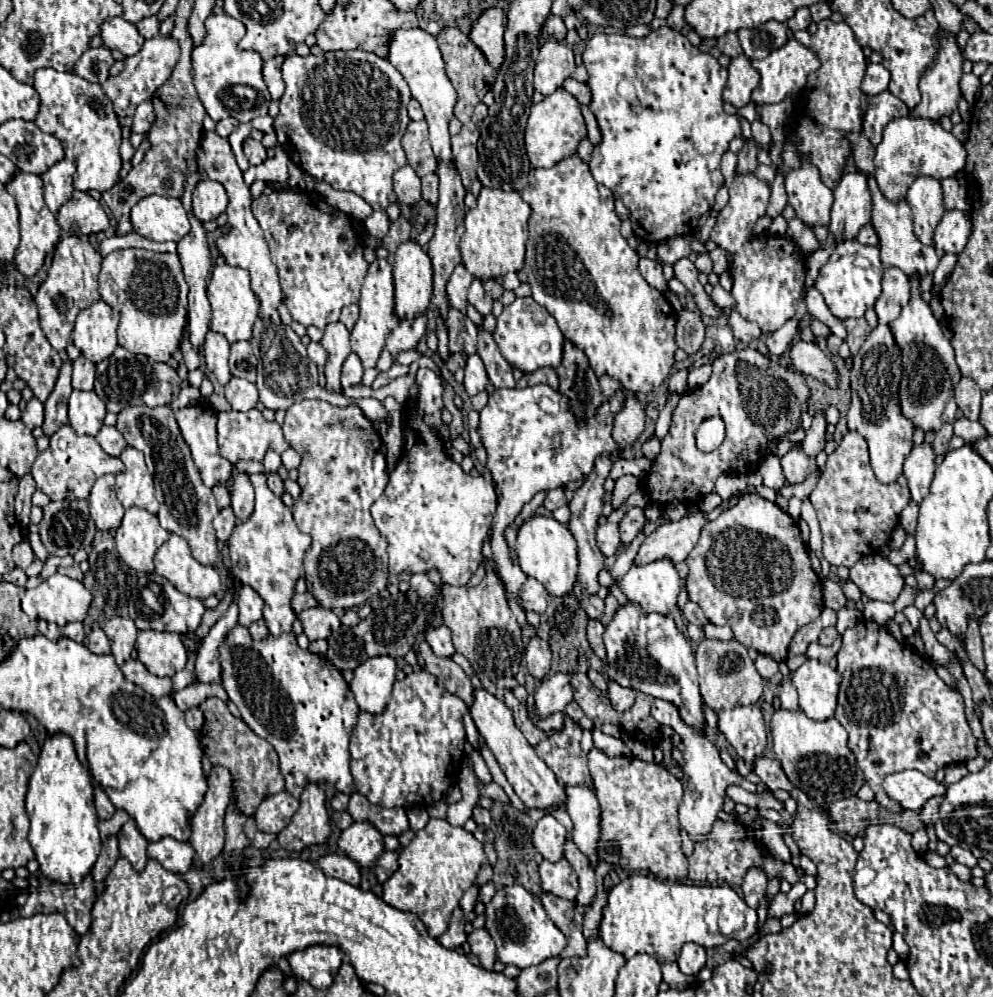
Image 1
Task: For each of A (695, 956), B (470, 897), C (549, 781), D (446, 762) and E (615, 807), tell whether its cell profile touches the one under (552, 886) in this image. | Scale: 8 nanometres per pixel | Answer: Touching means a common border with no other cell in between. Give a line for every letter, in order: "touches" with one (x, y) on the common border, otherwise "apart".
A: apart
B: apart
C: apart
D: apart
E: apart

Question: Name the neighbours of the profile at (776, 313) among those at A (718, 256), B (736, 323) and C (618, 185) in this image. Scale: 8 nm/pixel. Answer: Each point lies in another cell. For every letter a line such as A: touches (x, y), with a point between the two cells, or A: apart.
A: touches (727, 255)
B: touches (749, 320)
C: touches (720, 168)

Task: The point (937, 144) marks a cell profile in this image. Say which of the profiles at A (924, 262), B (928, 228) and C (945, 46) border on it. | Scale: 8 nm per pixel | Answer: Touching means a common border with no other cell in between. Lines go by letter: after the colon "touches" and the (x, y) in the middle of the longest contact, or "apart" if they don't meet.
A: touches (883, 193)
B: touches (918, 177)
C: touches (923, 118)

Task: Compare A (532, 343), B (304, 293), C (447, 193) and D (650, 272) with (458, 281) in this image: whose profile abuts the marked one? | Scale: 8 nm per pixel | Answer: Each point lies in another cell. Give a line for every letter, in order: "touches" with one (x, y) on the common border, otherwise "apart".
A: apart
B: apart
C: touches (446, 284)
D: apart

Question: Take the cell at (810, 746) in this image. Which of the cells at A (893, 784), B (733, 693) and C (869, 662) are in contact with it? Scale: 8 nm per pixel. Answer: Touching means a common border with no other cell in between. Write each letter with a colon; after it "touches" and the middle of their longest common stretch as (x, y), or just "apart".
A: apart
B: apart
C: touches (850, 748)

